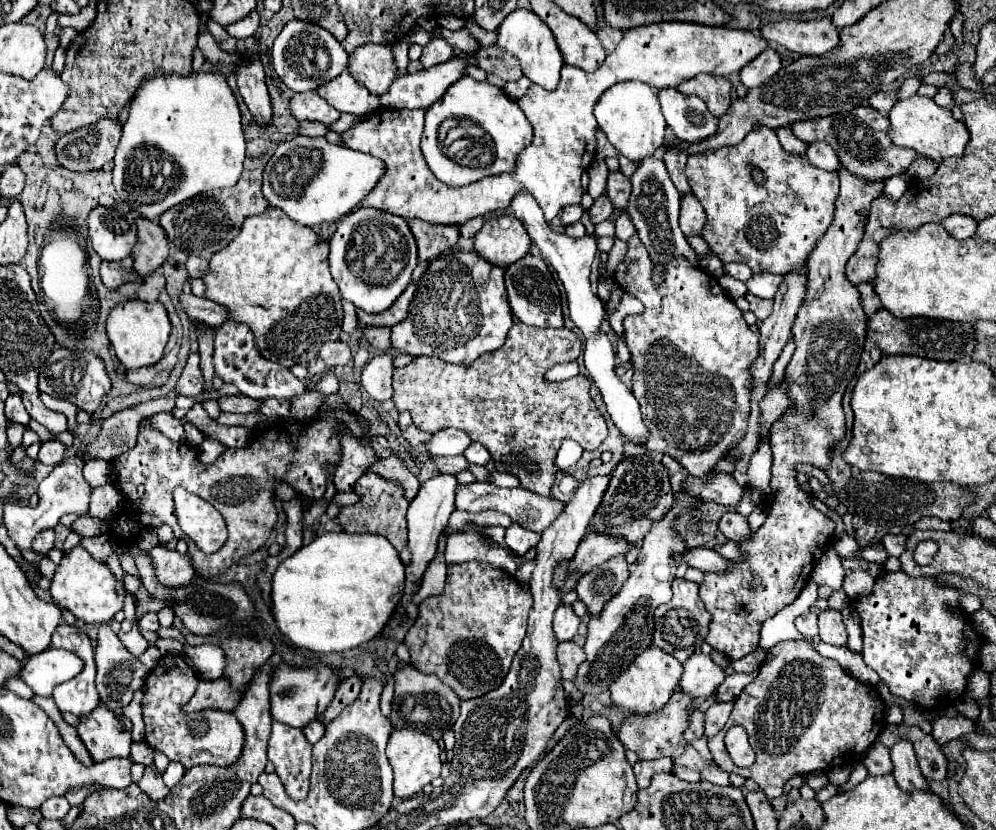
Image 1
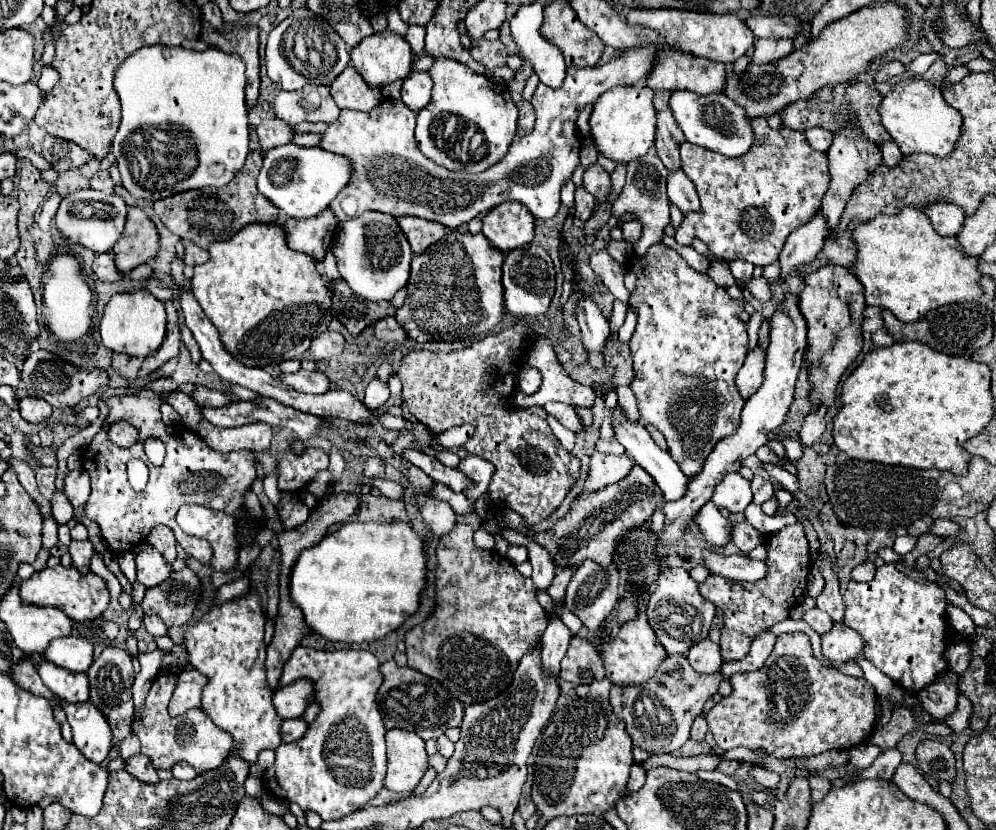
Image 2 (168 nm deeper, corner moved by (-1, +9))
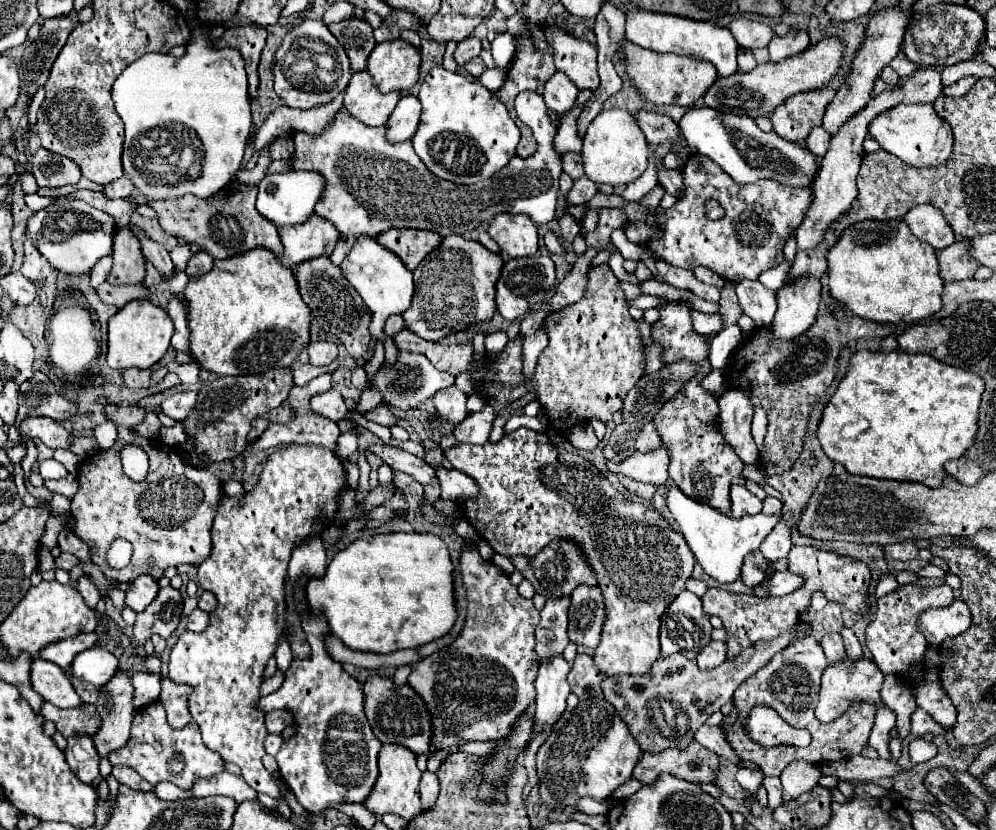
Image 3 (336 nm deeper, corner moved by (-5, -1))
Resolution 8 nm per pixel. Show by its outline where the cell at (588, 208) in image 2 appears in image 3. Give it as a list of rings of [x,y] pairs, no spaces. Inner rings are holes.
[[[564,214],[558,218],[558,226],[560,226],[560,238],[564,244],[572,244],[572,240],[576,238],[578,234],[578,220],[572,218],[570,214]]]

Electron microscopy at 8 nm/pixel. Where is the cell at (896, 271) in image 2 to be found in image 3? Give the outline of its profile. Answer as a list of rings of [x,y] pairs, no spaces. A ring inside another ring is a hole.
[[[864,220],[848,226],[828,250],[826,260],[830,296],[860,318],[878,324],[910,324],[930,318],[942,306],[936,252],[914,238],[902,220]]]

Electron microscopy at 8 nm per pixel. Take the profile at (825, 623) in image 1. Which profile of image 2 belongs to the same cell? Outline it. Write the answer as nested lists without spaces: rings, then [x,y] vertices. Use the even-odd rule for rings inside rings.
[[[834,622],[830,632],[820,636],[822,642],[822,652],[830,662],[842,664],[846,660],[854,660],[856,654],[862,650],[862,636],[848,628],[846,624]]]

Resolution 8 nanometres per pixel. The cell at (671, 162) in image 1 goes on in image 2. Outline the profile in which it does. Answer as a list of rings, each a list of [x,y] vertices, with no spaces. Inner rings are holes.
[[[670,110],[658,112],[658,130],[656,130],[656,150],[664,166],[674,172],[680,170],[680,144],[686,138],[682,136],[682,130],[678,124],[674,124],[674,116],[670,116]]]

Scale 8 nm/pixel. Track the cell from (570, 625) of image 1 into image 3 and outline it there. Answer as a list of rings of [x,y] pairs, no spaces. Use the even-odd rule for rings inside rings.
[[[558,656],[550,662],[542,662],[538,670],[536,700],[534,700],[534,732],[542,734],[546,726],[556,724],[556,720],[566,710],[566,698],[570,694],[570,684],[566,680],[570,664]]]

